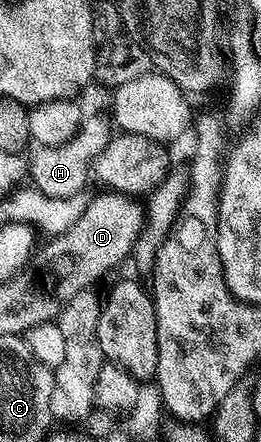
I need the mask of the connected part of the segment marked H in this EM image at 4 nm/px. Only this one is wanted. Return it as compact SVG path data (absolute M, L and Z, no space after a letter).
M98 114L92 115L91 118L90 118L90 115L83 117L82 127L76 132L76 136L72 136L72 140L68 140L68 144L60 144L59 146L40 146L40 147L37 147L37 149L35 149L33 151L35 153L34 155L32 155L32 156L29 155L29 158L28 158L28 178L29 178L29 181L32 183L32 186L35 189L46 194L46 196L77 199L79 197L79 195L82 194L80 192L82 189L85 188L86 181L88 181L88 180L91 181L94 163L96 162L97 158L99 156L101 156L101 154L107 148L111 137L112 137L112 122L111 122L111 119L109 117L101 118L101 116Z

